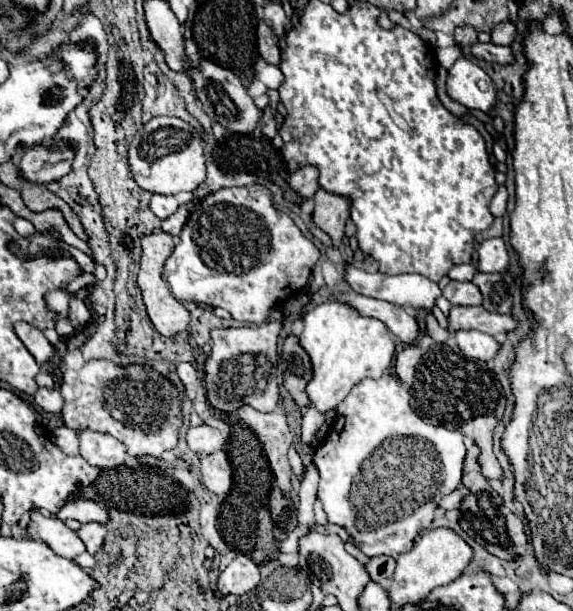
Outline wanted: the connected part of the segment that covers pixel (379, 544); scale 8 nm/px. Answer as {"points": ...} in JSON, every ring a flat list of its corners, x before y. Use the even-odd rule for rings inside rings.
{"points":[[385,373,379,379,361,381,337,407,337,419,327,439,333,445,319,445,313,455,313,463,317,465,321,477,317,499,323,503,327,521,347,529,367,557,397,557,399,553,409,551,413,547,417,533,431,527,441,497,445,497,461,485,465,459,463,435,443,425,425,423,411,409,409,399,409,391,401,387,401,383,389,373],[415,439,427,441,427,457,419,457,417,447,413,447,413,443,417,443]]}

